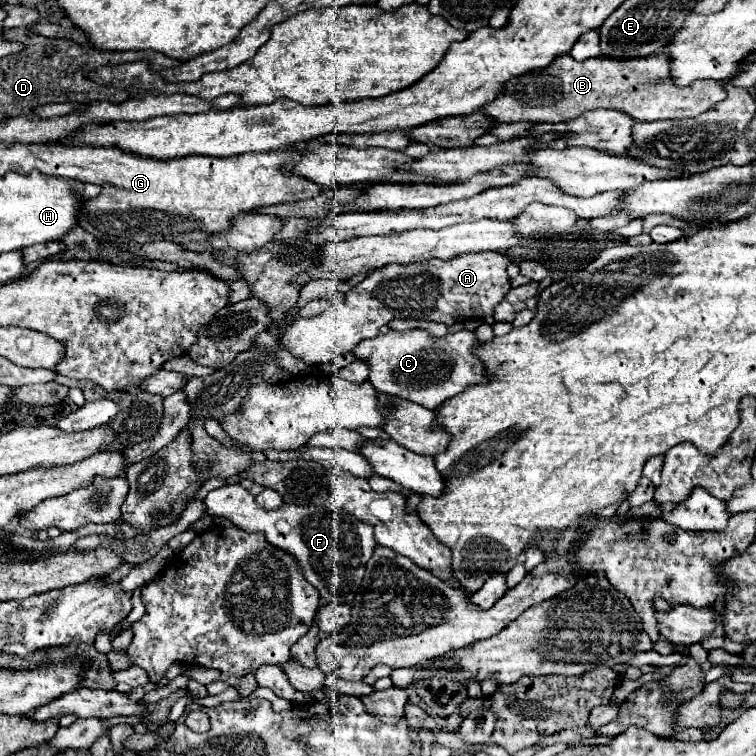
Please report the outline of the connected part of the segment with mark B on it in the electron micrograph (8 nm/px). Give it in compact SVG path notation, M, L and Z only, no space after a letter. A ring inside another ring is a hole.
M568 53L558 55L552 65L544 69L528 71L516 79L506 81L494 101L484 105L480 111L492 121L500 123L558 123L582 115L584 109L616 109L624 111L634 121L658 121L658 119L684 119L696 117L712 109L726 97L724 83L718 81L696 81L688 87L678 87L668 77L670 59L664 53L652 57L636 57L628 61L616 61L608 57L592 57L576 61ZM658 81L658 83L654 83ZM534 105L560 105L560 109L546 109ZM574 107L574 109L570 109Z

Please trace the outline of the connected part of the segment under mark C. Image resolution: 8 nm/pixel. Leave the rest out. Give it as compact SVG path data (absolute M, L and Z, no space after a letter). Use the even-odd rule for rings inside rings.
M424 329L408 331L388 331L374 339L364 339L354 349L354 357L370 365L368 381L376 391L388 393L390 397L400 397L424 405L426 409L438 409L444 401L462 393L472 383L482 383L486 379L484 365L474 355L478 339L472 331L448 333L440 339L430 337Z

